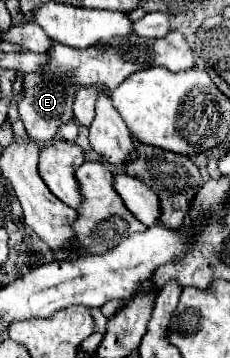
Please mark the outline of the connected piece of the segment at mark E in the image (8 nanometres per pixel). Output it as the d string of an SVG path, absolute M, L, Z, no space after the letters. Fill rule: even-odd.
M180 31L170 33L170 37L162 37L158 41L150 41L146 37L114 37L114 41L106 41L102 45L96 45L92 49L72 49L62 43L54 41L54 47L48 53L50 57L50 73L38 73L24 77L26 95L18 103L20 119L36 143L48 143L60 125L72 121L72 103L76 97L76 89L84 85L106 85L110 91L118 87L126 77L130 77L136 71L162 65L174 73L186 71L194 67L194 55L190 45L186 43L186 37Z

